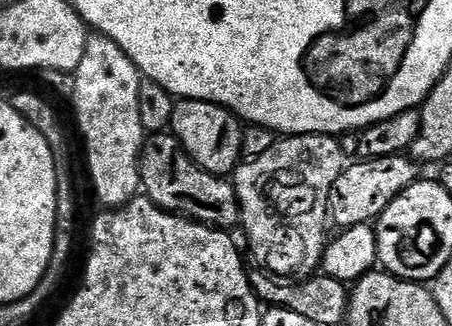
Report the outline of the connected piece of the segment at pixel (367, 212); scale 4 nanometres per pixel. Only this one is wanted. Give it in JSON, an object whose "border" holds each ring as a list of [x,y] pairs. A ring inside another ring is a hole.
{"border":[[[409,155],[372,159],[371,161],[358,159],[347,164],[336,179],[336,183],[332,183],[329,220],[333,224],[335,221],[339,230],[377,222],[388,207],[388,203],[392,203],[392,199],[396,199],[396,195],[403,193],[413,181],[419,180],[418,169],[420,169],[419,162]]]}

